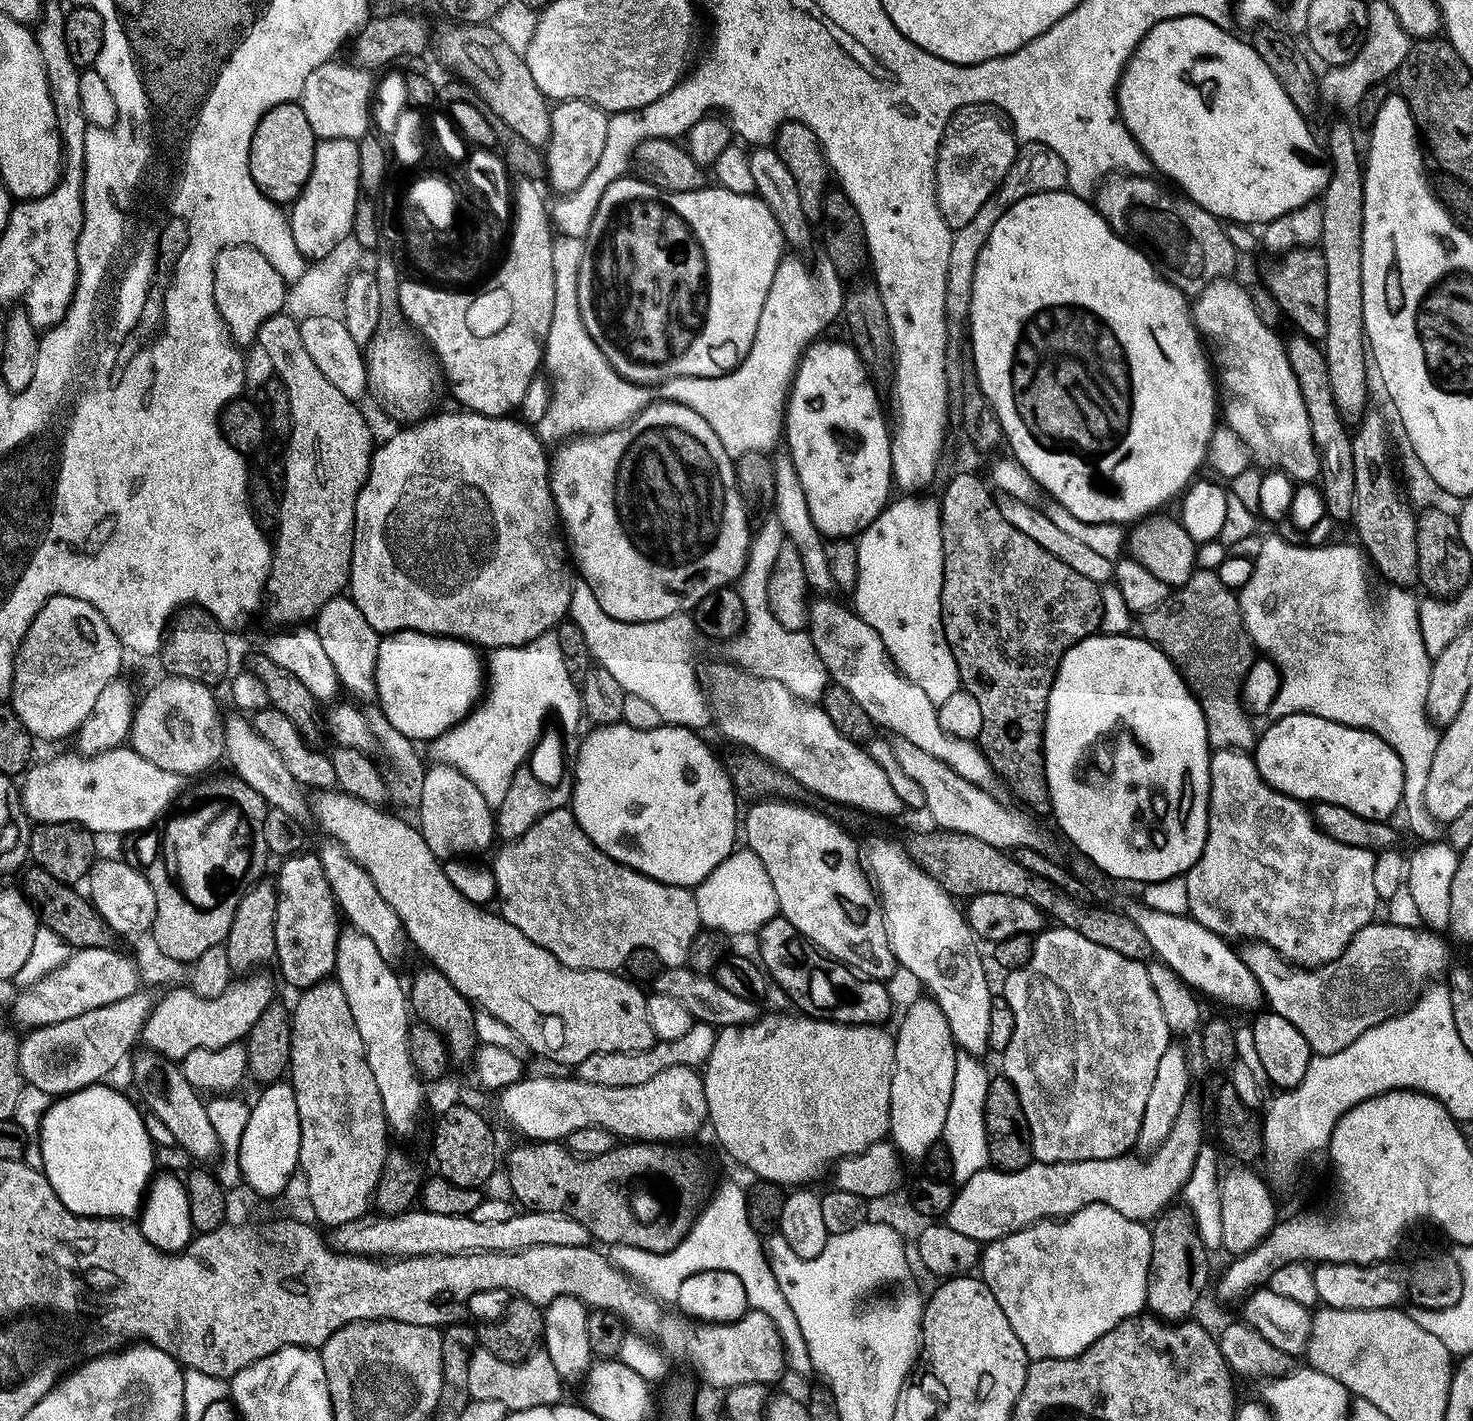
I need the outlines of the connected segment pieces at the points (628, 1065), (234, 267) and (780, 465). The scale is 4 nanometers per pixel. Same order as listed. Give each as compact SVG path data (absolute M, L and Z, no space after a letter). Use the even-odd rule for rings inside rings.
M696 1022L690 1030L686 1030L686 1034L682 1034L682 1038L661 1040L651 1044L646 1050L590 1054L590 1058L582 1058L582 1062L575 1065L574 1076L582 1082L594 1082L598 1086L642 1086L642 1082L650 1082L654 1074L662 1074L662 1070L670 1066L690 1066L699 1069L707 1064L710 1050L714 1050L717 1035L715 1027Z
M239 244L216 255L214 266L216 289L212 300L216 311L231 341L237 346L247 346L257 339L259 327L272 315L279 313L283 306L286 282L258 250L249 244ZM229 288L228 293L224 291ZM225 324L225 325L224 325Z
M780 450L772 456L774 468L774 518L782 526L787 543L798 550L802 558L802 570L806 570L806 582L809 589L816 594L828 594L836 588L834 578L831 577L829 563L826 562L826 537L814 526L810 518L810 506L806 506L806 494L802 490L802 478L798 478L798 470L794 466L792 457L787 451Z

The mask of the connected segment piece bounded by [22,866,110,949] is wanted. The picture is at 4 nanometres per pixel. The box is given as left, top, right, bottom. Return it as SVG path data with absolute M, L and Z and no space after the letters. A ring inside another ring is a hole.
M32 866L23 873L24 895L38 909L42 924L60 935L65 943L77 948L102 948L109 943L110 924L100 917L100 912L71 884L64 884L58 878L46 874L46 870ZM28 872L28 873L27 873ZM25 875L25 876L24 876Z

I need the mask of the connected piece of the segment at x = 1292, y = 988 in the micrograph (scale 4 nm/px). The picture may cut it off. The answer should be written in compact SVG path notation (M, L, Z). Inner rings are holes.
M1373 922L1358 930L1343 954L1320 968L1301 968L1289 964L1268 944L1248 942L1239 949L1246 966L1258 978L1267 1007L1297 1027L1315 1055L1338 1054L1338 1050L1346 1050L1354 1038L1366 1034L1366 1030L1386 1022L1392 1016L1399 1016L1405 1008L1415 1004L1429 981L1436 978L1431 976L1449 971L1448 948L1440 937L1443 935L1423 927L1407 928L1391 922L1383 923Z

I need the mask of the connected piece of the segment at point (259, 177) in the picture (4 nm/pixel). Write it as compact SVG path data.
M300 103L279 104L266 110L254 130L248 159L250 174L258 190L262 190L262 194L275 204L291 205L300 197L300 191L310 178L317 143L318 137L314 134L310 121L306 119Z

